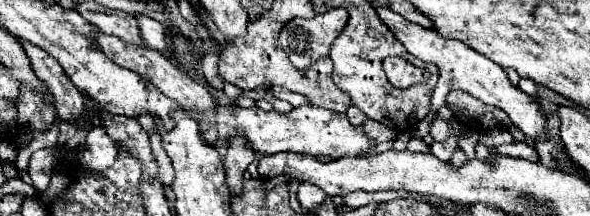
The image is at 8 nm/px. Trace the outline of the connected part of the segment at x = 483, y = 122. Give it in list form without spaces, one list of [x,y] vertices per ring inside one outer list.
[[[451,92],[447,94],[445,106],[453,112],[455,120],[465,126],[467,130],[481,132],[481,130],[509,130],[511,120],[501,108],[493,108],[483,104],[481,100],[471,98],[465,92]]]

